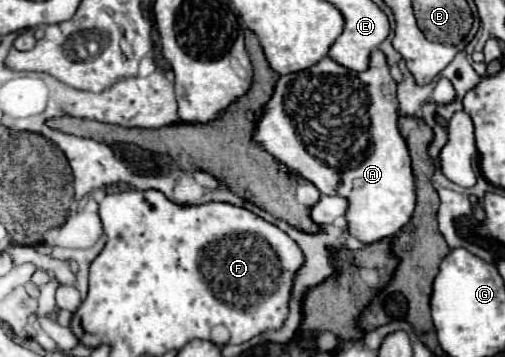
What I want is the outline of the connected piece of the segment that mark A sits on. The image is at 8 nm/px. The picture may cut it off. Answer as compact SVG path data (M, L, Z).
M381 50L371 54L367 72L341 68L341 64L327 56L305 72L279 78L275 94L255 130L255 138L275 160L313 182L321 194L345 196L349 200L349 234L371 244L397 234L409 222L415 208L413 168L409 164L409 148L405 148L405 138L397 128L397 118L397 82L391 78L387 58Z

